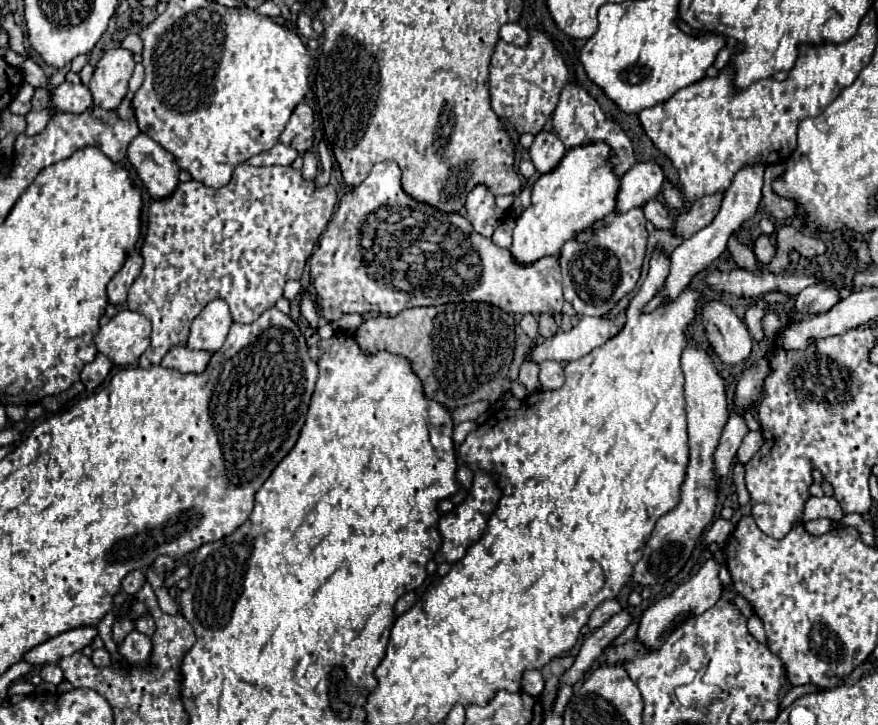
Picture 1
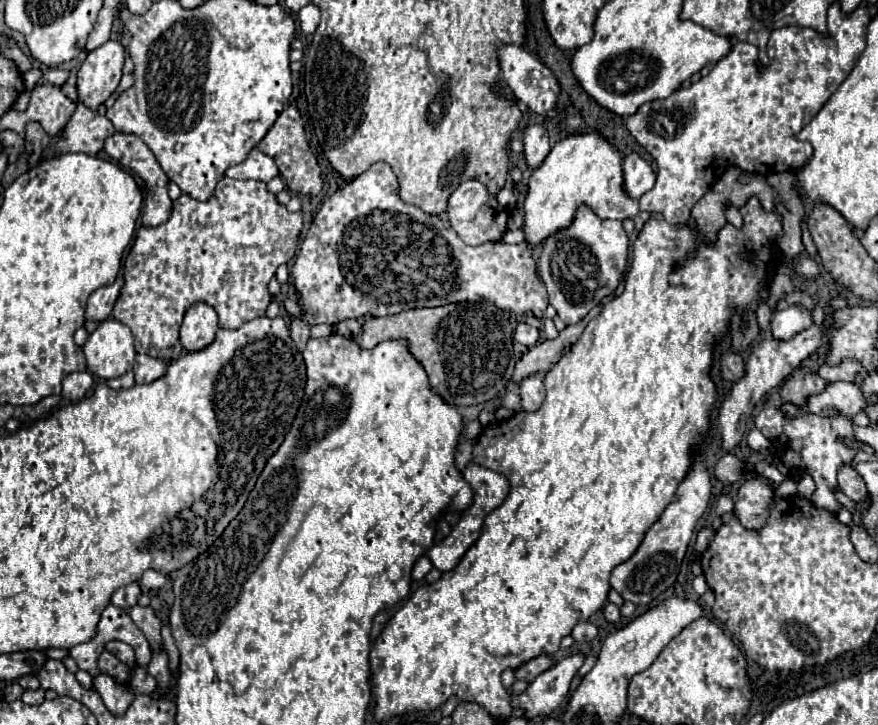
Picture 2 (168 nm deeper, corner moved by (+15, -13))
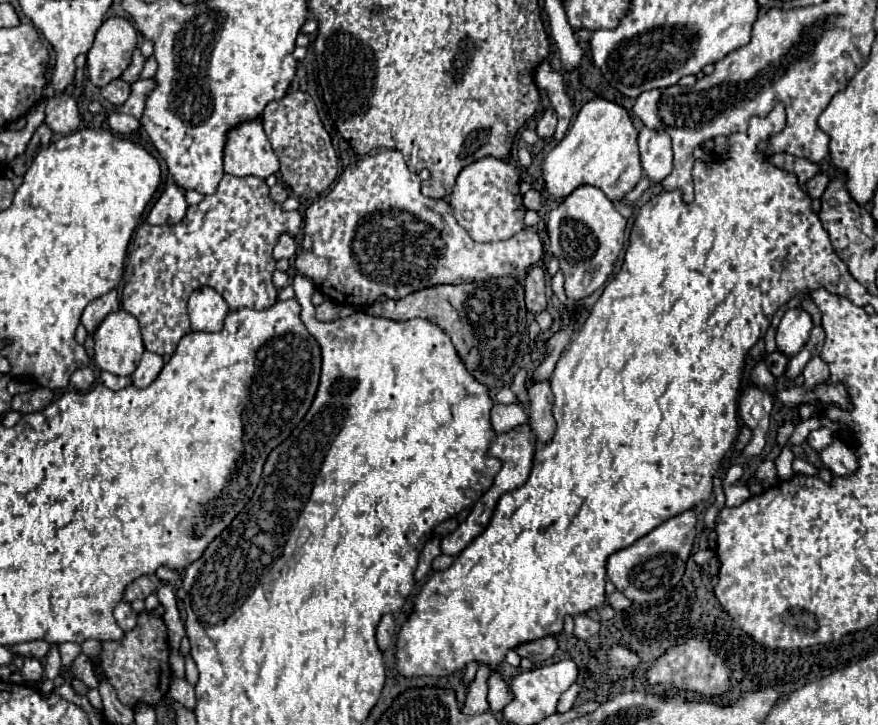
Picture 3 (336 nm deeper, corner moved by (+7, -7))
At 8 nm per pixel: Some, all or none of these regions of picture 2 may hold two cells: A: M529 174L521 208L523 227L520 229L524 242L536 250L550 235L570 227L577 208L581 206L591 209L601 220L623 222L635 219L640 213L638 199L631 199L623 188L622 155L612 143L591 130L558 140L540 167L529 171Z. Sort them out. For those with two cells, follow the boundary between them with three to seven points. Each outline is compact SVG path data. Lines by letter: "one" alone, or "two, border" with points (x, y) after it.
A: one

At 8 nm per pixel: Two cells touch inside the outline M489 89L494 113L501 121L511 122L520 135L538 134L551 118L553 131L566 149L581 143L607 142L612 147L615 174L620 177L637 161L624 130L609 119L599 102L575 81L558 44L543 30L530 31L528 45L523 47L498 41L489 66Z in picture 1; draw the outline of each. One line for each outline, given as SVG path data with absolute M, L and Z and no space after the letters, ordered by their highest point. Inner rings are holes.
M543 30L529 33L528 45L520 47L501 39L489 66L491 106L501 121L511 122L518 133L538 134L555 110L564 84L575 81L556 42Z
M569 81L564 84L551 119L553 131L562 140L566 149L581 146L581 143L607 142L612 147L611 161L614 163L615 174L619 174L620 177L624 176L625 171L628 171L633 163L636 163L633 146L624 130L605 115L599 102L582 87L581 83Z

